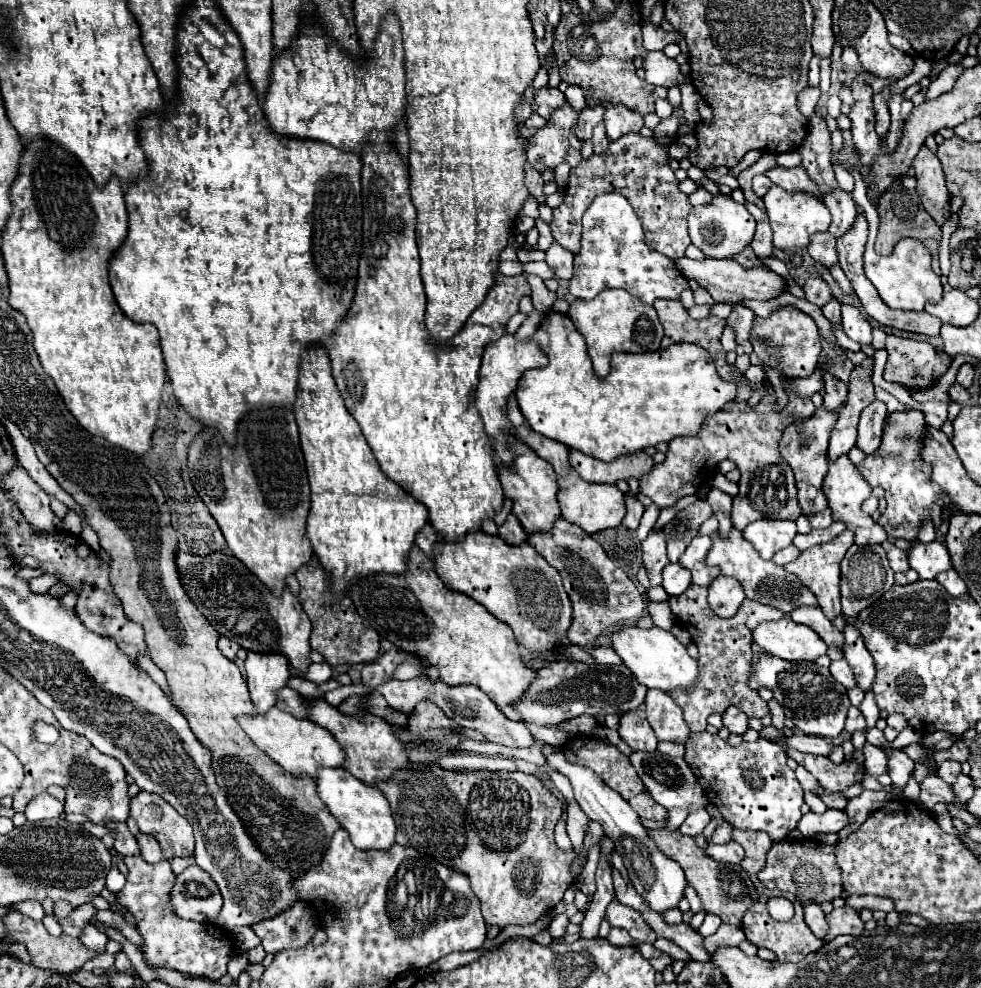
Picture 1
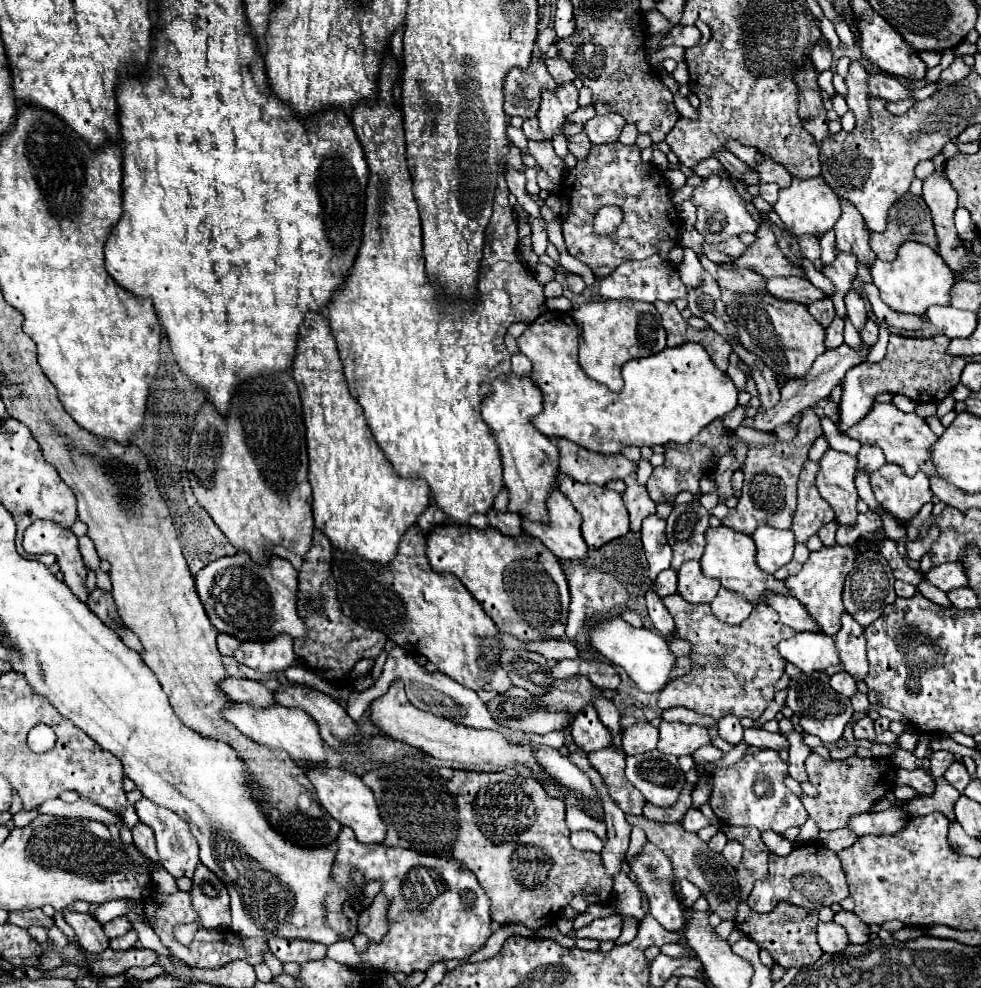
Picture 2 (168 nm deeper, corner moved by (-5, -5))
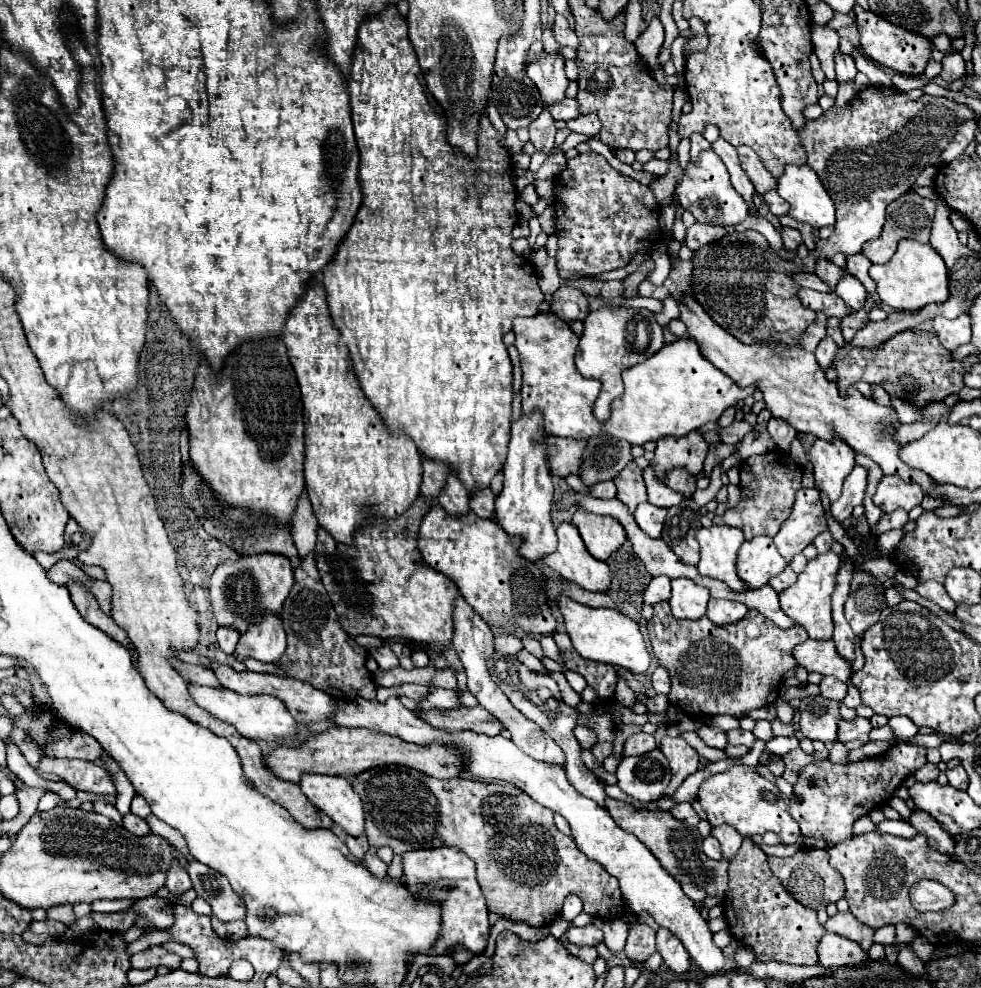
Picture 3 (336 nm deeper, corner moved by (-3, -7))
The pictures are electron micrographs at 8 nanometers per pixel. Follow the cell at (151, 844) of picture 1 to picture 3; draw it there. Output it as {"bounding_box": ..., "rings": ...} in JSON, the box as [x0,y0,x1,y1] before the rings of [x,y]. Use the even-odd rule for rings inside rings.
{"bounding_box":[121,812,149,836],"rings":[[[131,812],[123,816],[121,826],[123,826],[125,830],[129,830],[131,834],[139,834],[139,836],[149,834],[149,826],[147,826],[147,822],[145,822],[143,818],[139,818],[139,816],[135,816],[135,814],[131,814]]]}

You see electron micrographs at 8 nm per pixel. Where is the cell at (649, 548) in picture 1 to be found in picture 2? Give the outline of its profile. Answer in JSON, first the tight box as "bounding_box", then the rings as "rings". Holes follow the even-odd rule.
{"bounding_box":[641,516,673,580],"rings":[[[657,516],[645,518],[643,528],[641,528],[641,540],[643,540],[645,558],[649,562],[649,578],[655,580],[659,572],[669,568],[671,558],[673,558],[671,546],[665,538],[665,520]]]}

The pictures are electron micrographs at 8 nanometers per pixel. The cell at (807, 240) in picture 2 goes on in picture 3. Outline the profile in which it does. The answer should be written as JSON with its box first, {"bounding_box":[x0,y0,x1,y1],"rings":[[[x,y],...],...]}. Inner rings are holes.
{"bounding_box":[781,226,801,252],"rings":[[[785,226],[785,228],[781,230],[781,240],[783,240],[785,250],[795,252],[797,246],[801,244],[801,234],[799,234],[799,230],[793,230],[793,228],[787,228],[787,226]]]}

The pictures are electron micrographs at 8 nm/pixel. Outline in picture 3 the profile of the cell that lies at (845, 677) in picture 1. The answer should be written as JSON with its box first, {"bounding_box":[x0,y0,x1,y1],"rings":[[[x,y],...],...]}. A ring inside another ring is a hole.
{"bounding_box":[819,676,847,702],"rings":[[[825,676],[819,684],[819,690],[821,690],[821,696],[829,698],[829,700],[837,700],[841,702],[847,694],[847,684],[845,682],[839,682],[837,678],[833,676]]]}

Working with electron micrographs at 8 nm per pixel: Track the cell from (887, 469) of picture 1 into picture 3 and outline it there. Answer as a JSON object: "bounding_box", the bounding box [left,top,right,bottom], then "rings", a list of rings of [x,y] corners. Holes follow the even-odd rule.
{"bounding_box":[873,476,923,512],"rings":[[[883,476],[883,480],[877,486],[877,492],[873,496],[873,502],[883,510],[883,512],[893,512],[897,508],[911,510],[921,504],[923,500],[923,490],[919,484],[907,484],[897,476]]]}

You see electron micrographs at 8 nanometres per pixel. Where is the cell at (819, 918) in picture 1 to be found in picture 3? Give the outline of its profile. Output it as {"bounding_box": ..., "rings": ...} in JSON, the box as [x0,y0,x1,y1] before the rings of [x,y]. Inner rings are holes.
{"bounding_box":[819,932,867,968],"rings":[[[827,932],[819,942],[819,964],[825,968],[859,966],[867,962],[867,952],[855,942]]]}

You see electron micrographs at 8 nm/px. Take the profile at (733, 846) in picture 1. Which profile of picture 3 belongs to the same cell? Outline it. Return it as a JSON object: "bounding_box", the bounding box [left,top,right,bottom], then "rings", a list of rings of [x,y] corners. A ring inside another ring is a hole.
{"bounding_box":[711,824,743,860],"rings":[[[729,824],[711,828],[711,836],[715,836],[719,840],[723,858],[729,858],[729,860],[737,854],[737,850],[741,848],[741,842],[743,842],[743,836],[737,830],[733,830],[733,826],[729,826]]]}

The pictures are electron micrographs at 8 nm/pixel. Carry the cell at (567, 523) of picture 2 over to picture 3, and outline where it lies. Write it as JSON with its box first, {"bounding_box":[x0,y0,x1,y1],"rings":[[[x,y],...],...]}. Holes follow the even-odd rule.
{"bounding_box":[543,522,611,592],"rings":[[[563,522],[557,528],[557,536],[559,536],[557,550],[549,554],[543,562],[553,572],[563,576],[565,580],[575,582],[583,590],[607,592],[611,586],[611,570],[605,562],[595,560],[587,552],[577,530],[571,524]]]}

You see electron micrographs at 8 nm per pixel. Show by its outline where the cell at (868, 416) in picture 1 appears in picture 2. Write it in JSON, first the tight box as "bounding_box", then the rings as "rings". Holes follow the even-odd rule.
{"bounding_box":[857,446,885,472],"rings":[[[861,446],[857,458],[859,458],[859,468],[865,472],[873,472],[885,464],[883,452],[879,452],[879,448],[875,446]]]}

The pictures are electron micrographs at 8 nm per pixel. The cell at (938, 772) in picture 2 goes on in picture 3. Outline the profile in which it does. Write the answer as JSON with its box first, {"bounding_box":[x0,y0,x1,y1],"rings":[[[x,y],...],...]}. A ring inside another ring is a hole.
{"bounding_box":[913,764,939,782],"rings":[[[925,764],[925,766],[919,768],[913,776],[915,776],[917,782],[931,782],[931,780],[937,780],[937,776],[939,776],[939,768],[937,768],[935,764]]]}

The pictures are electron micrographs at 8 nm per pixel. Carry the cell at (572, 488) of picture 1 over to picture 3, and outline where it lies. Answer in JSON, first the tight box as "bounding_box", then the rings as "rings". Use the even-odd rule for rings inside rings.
{"bounding_box":[571,508,625,560],"rings":[[[579,508],[571,524],[579,530],[589,554],[597,560],[607,560],[625,542],[625,530],[609,516],[595,516]]]}

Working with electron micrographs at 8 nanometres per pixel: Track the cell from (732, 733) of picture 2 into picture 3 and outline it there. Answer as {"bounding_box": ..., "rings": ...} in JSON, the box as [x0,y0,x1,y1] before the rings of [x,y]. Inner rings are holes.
{"bounding_box":[697,726,727,748],"rings":[[[701,726],[697,730],[697,736],[711,748],[725,748],[727,746],[727,736],[721,728],[715,726]]]}

